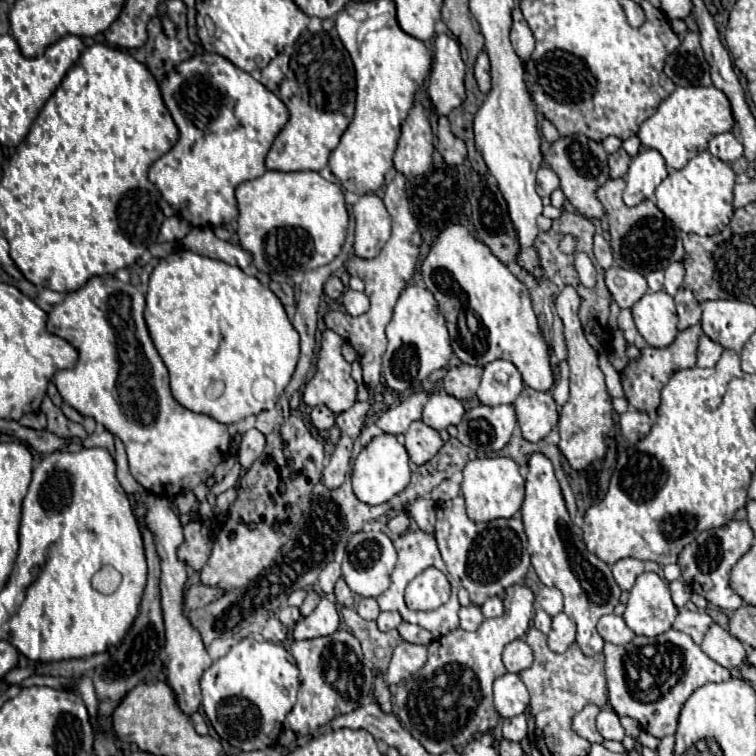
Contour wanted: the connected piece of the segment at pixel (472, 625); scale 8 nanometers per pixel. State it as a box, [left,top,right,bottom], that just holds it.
[459,604,485,630]

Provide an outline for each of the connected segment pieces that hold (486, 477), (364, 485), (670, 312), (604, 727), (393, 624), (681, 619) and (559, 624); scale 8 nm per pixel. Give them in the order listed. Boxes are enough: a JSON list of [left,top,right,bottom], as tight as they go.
[[461,456,525,522],[351,434,411,506],[633,292,677,348],[597,708,625,740],[377,612,403,632],[673,608,713,644],[549,612,575,652]]

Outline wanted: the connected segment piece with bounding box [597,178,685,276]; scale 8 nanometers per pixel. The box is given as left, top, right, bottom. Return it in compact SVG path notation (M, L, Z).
M607 180L599 190L597 198L605 208L605 216L609 220L609 234L611 234L611 248L613 248L613 260L619 268L625 270L637 270L639 274L649 274L653 270L665 270L669 264L679 262L683 258L683 244L681 244L681 232L671 224L671 220L665 218L665 214L651 202L645 200L635 208L625 206L621 200L621 194L625 190L625 180Z

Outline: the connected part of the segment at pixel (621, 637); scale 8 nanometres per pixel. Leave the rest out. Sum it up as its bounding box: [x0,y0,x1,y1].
[597,614,635,646]

